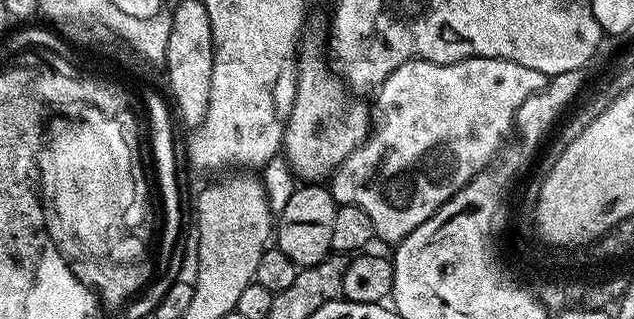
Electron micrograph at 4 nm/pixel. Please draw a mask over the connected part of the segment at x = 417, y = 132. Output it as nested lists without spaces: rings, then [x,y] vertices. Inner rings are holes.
[[[468,57],[449,65],[408,61],[404,68],[395,69],[381,83],[375,94],[376,113],[374,109],[374,124],[368,137],[331,174],[332,198],[337,205],[362,207],[362,211],[370,215],[379,240],[400,242],[497,160],[513,132],[518,107],[543,88],[545,82],[542,71],[522,67],[522,63],[510,63],[501,57]]]

